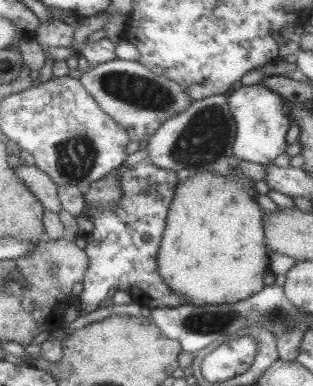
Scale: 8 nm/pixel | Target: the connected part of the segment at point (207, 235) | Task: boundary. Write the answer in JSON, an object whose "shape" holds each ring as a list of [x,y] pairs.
{"shape":[[[236,164],[231,172],[221,176],[216,172],[198,172],[182,180],[176,187],[168,209],[166,227],[158,254],[158,273],[174,293],[186,297],[191,305],[232,304],[260,292],[266,284],[264,277],[272,272],[270,252],[264,231],[264,210],[256,201],[258,191],[254,182]]]}

